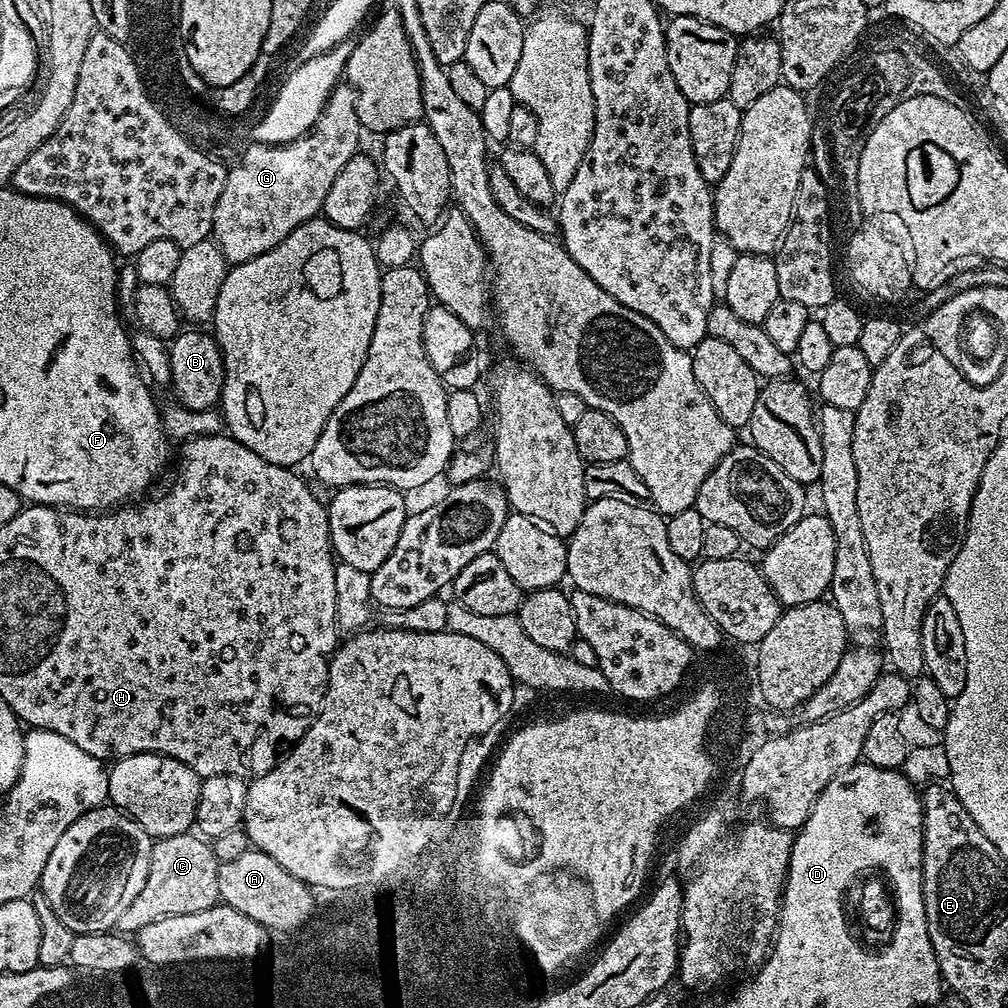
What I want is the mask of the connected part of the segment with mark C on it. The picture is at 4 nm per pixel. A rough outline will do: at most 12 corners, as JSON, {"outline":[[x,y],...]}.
{"outline":[[191,831],[152,845],[146,886],[116,928],[220,900],[219,863]]}

